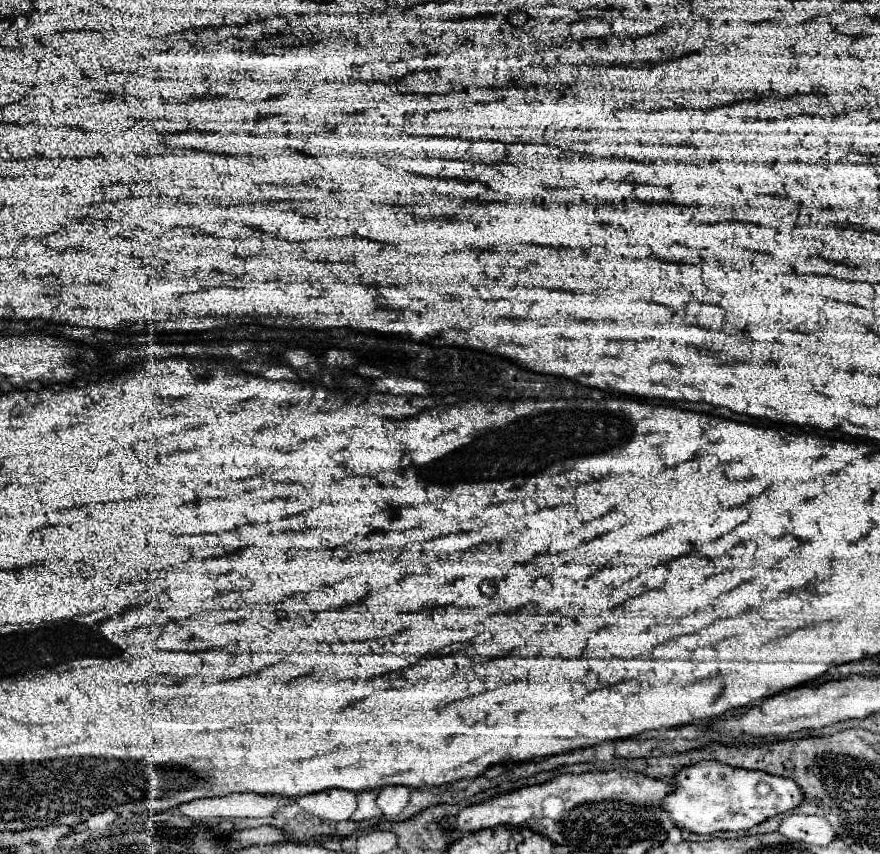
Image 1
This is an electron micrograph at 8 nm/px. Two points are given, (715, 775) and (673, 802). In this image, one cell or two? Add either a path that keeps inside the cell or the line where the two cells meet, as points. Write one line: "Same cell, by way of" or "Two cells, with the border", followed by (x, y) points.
Same cell, by way of (702, 802)

